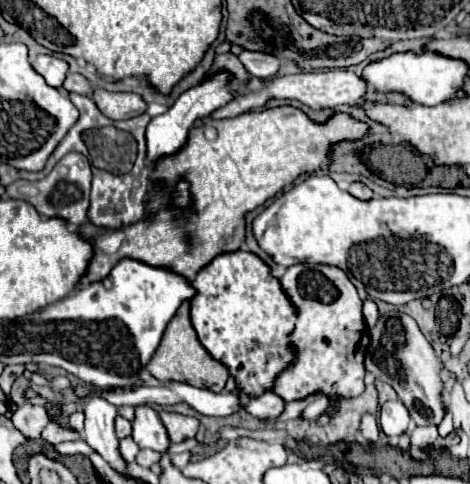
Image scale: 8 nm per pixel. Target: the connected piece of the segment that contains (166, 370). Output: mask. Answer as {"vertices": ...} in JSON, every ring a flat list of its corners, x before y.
{"vertices":[[184,301,176,315,172,317,172,321,168,323,166,331,164,331,164,337,162,337,162,343,160,347,156,349,154,357,150,359,148,367,152,377,156,377,158,381,180,381,180,383,196,383,196,385,202,385,206,389,212,389,216,393,220,393,228,381,228,369,212,359,212,355,208,355,208,351,202,347,202,343,198,341,198,335,190,323,190,303]]}

